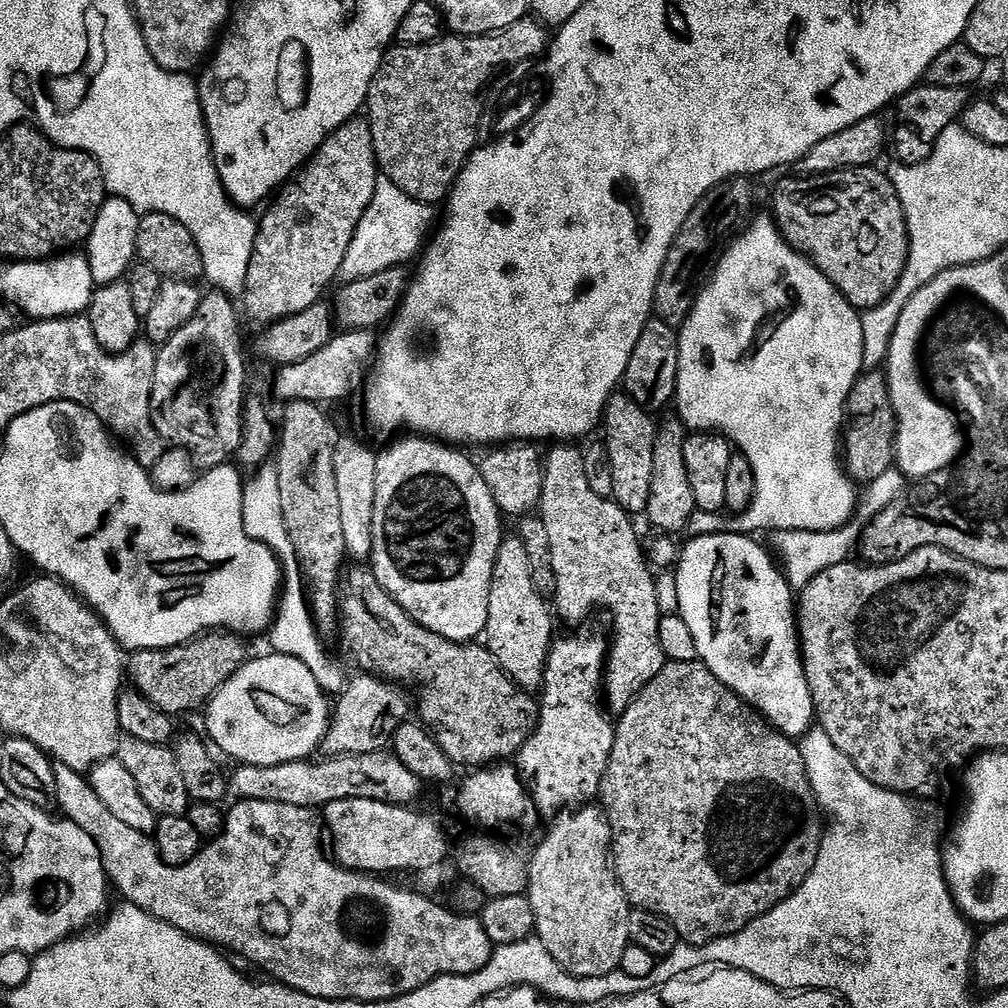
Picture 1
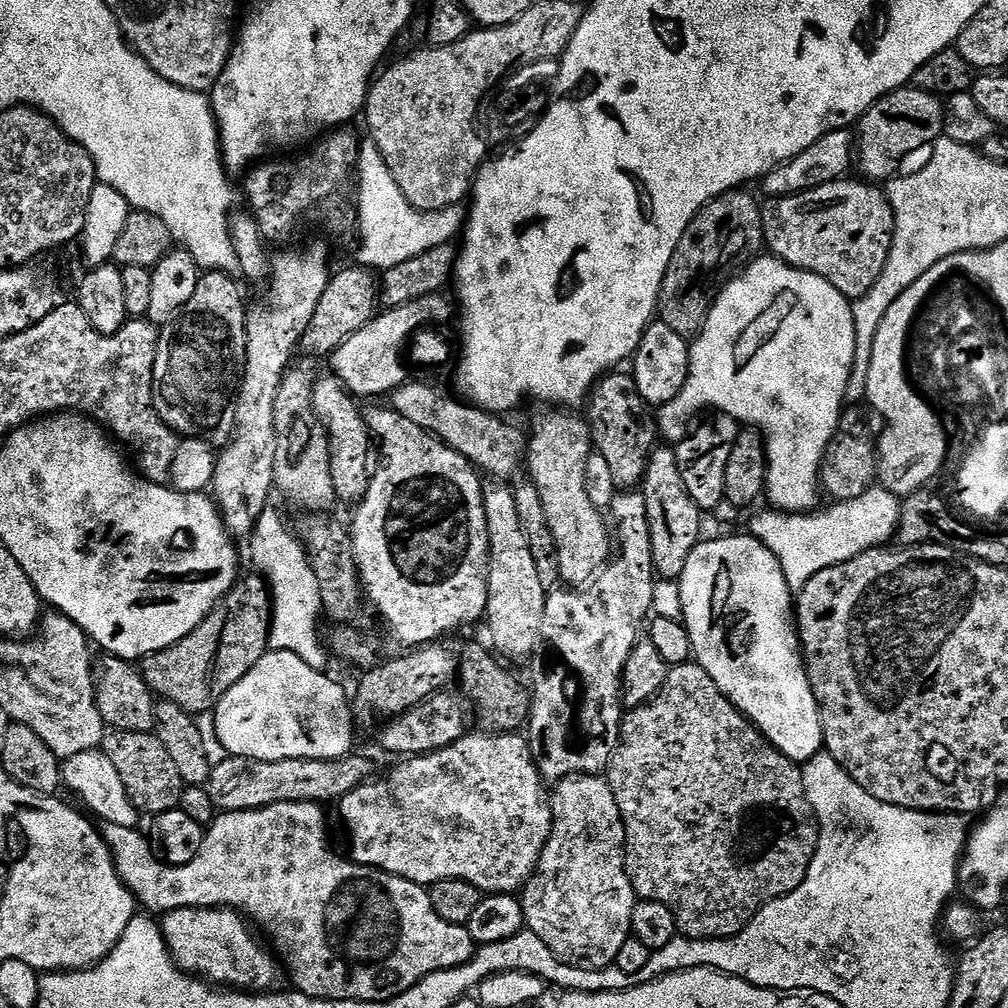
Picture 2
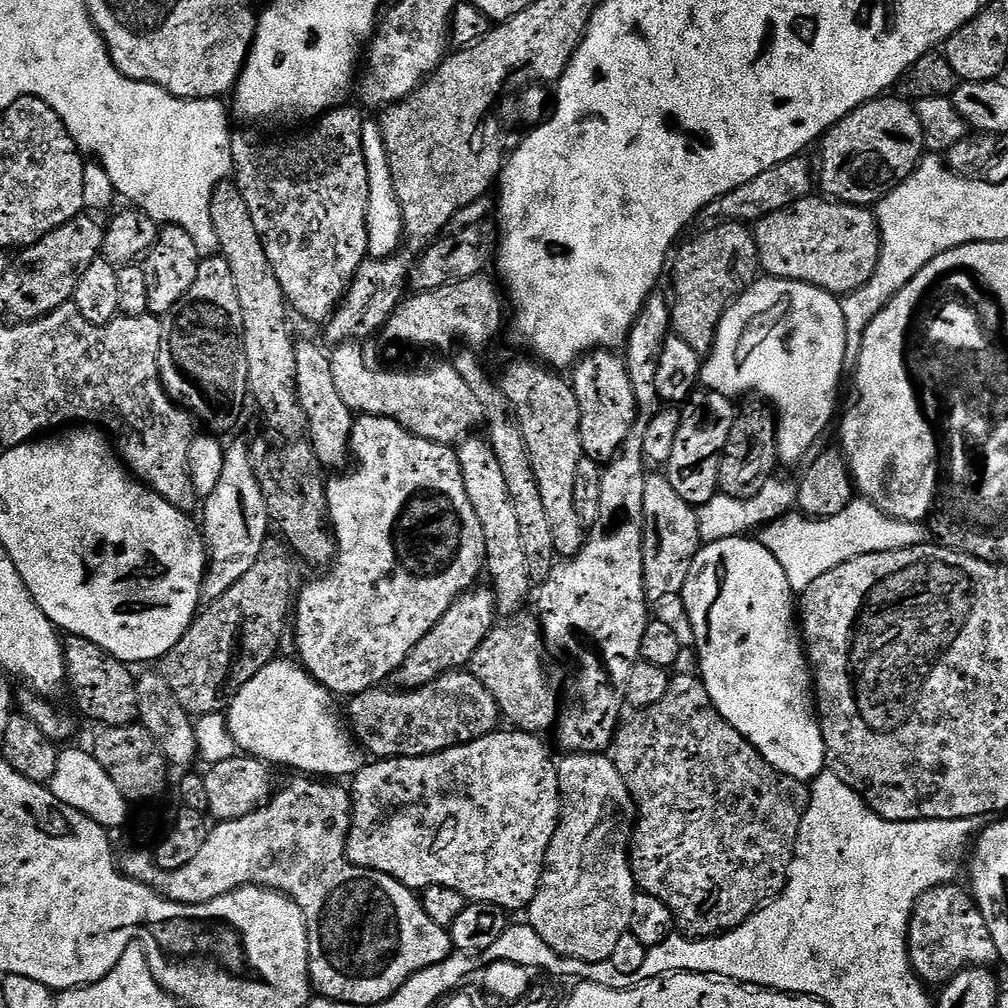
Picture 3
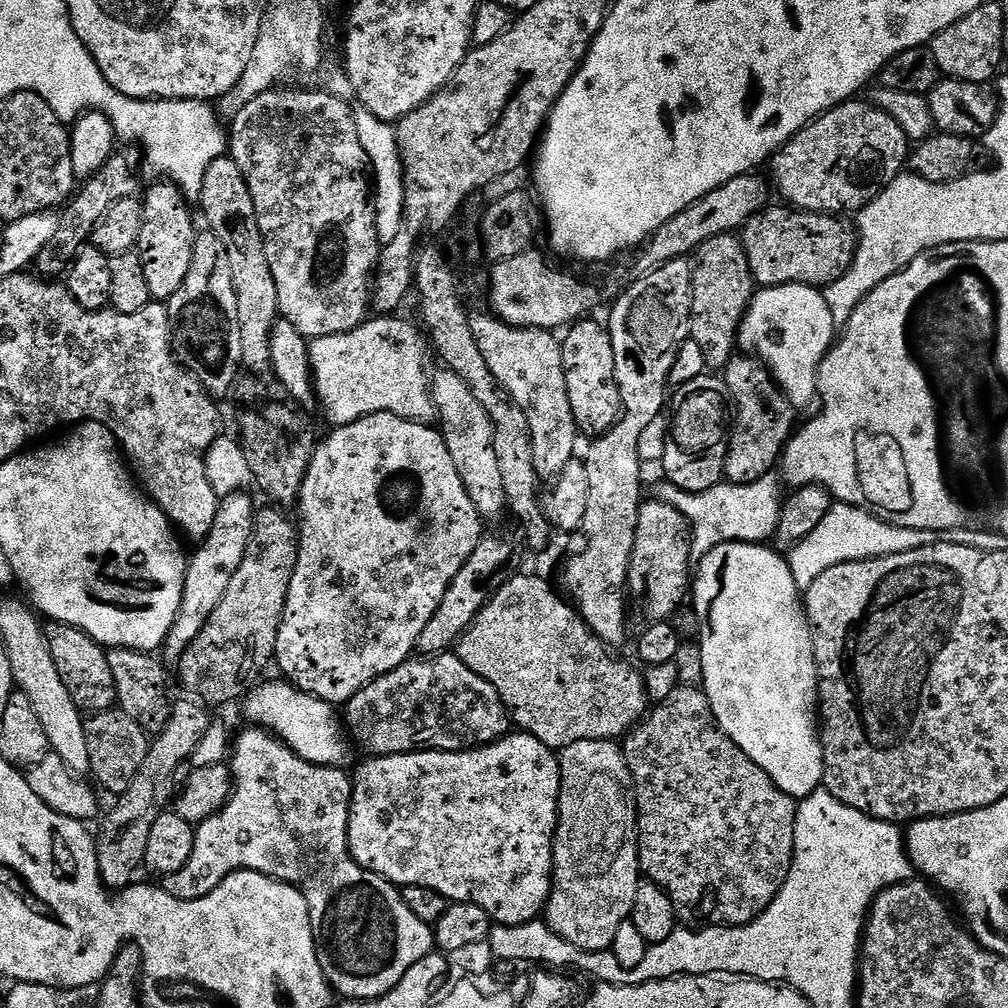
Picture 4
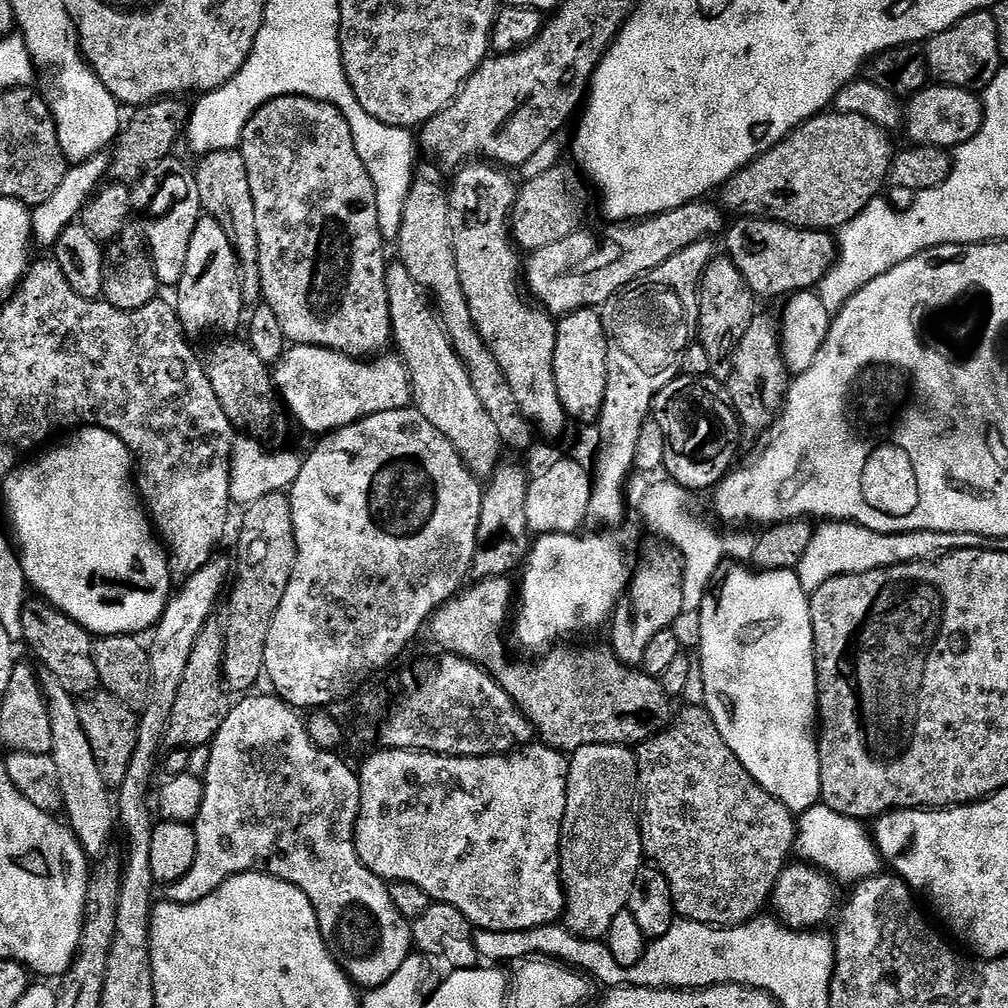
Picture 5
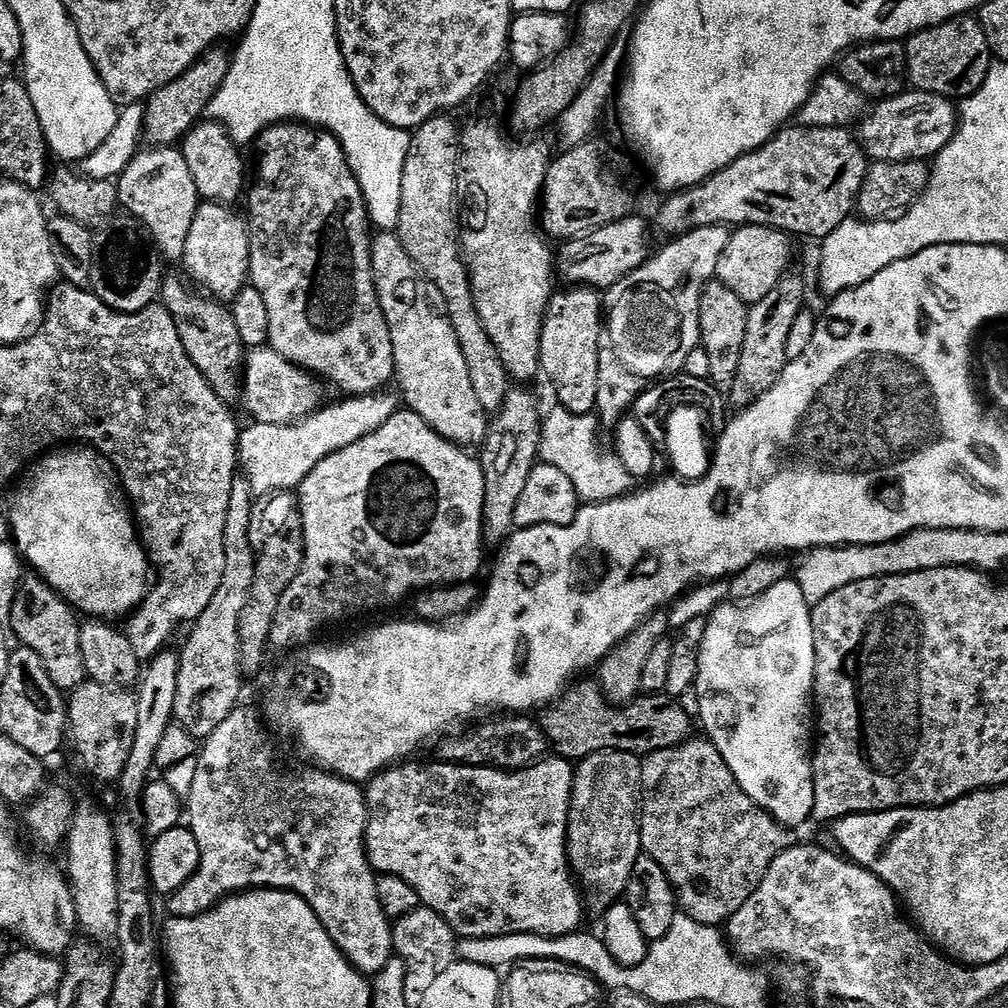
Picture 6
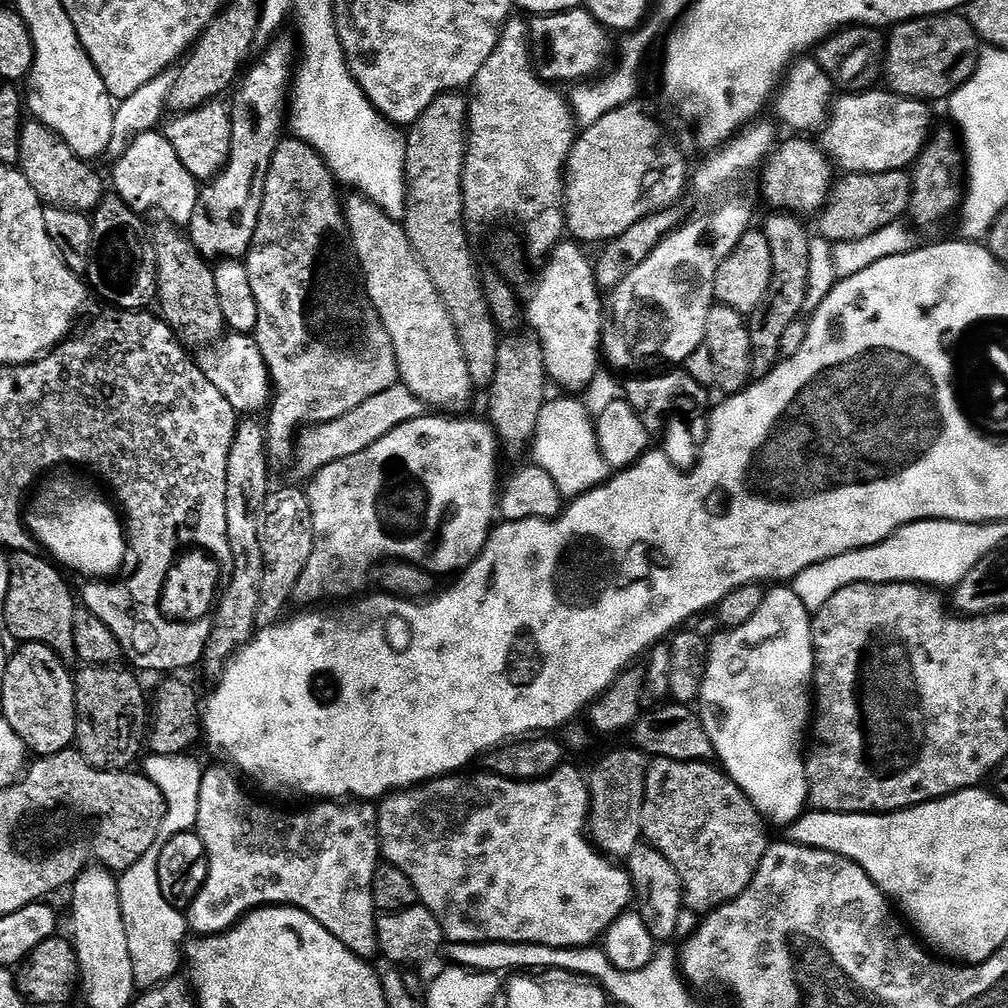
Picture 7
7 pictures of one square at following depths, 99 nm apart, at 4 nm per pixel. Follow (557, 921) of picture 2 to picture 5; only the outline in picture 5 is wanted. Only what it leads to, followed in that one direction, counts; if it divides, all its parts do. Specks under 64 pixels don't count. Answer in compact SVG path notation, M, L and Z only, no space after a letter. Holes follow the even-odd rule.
M595 744L594 746L582 746L578 751L571 753L568 762L568 789L566 790L566 810L562 822L562 834L560 835L560 877L564 883L564 895L566 903L562 917L563 927L584 940L603 941L607 937L610 925L618 914L625 912L630 898L630 889L634 887L634 878L638 878L638 870L645 863L644 843L640 833L641 813L638 811L638 789L640 788L640 771L636 765L636 752L631 747L623 744Z

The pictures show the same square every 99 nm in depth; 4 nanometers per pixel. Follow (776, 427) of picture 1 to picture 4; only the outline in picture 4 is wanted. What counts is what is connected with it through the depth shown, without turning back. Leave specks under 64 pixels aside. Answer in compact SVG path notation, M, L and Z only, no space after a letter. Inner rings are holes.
M783 284L777 288L761 287L753 295L748 313L740 324L738 348L744 354L756 352L755 359L771 372L780 389L788 395L788 401L793 406L801 406L800 404L808 404L812 399L817 399L820 367L837 336L834 314L830 314L830 306L826 306L826 298L821 289L812 288L808 284Z

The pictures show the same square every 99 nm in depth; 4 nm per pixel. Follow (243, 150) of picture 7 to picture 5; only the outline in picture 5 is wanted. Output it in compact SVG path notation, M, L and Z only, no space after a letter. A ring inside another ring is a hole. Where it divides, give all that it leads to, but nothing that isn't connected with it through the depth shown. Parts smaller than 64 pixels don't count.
M201 215L198 226L194 226L194 235L190 237L190 250L186 254L186 270L182 270L182 282L176 285L174 295L177 296L177 300L174 300L176 317L184 327L184 335L189 338L204 336L207 332L232 334L239 324L241 327L246 305L240 285L240 264L236 261L234 246L230 246L230 238L226 238L226 230L222 230L222 226L218 226L218 222L214 222L210 215Z

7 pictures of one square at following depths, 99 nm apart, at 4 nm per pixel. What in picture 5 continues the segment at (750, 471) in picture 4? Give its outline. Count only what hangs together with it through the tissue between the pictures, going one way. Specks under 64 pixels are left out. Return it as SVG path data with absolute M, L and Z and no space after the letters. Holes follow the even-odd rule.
M763 312L753 316L746 334L742 334L742 342L738 342L738 350L734 354L732 373L726 381L727 399L745 433L763 433L771 428L777 416L783 413L788 398L790 373L784 361L784 346L780 342L781 321Z

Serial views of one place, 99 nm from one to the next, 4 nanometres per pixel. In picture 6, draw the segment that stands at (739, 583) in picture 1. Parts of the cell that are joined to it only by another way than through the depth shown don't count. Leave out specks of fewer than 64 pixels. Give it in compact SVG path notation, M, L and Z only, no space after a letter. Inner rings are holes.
M789 578L778 582L778 586L770 586L766 594L747 602L722 602L707 617L703 625L704 637L698 640L700 654L700 669L696 679L694 697L700 707L700 720L704 723L703 735L712 741L712 745L722 754L726 766L734 774L738 786L742 786L744 793L762 810L766 810L779 824L789 830L796 830L799 824L813 819L814 810L814 774L812 773L812 757L810 749L814 744L814 689L816 686L816 655L814 654L814 626L812 625L812 608L807 598L802 594L800 585L795 579Z

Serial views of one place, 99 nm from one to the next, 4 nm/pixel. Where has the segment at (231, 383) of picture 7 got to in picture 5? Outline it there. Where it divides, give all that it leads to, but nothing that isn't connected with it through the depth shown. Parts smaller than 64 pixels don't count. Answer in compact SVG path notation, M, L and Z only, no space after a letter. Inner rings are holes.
M292 344L285 347L284 353L272 368L272 380L277 393L291 419L296 420L316 438L323 438L329 432L350 426L354 422L366 419L386 410L402 410L412 404L412 383L408 377L408 367L399 355L380 354L375 358L357 358L335 352L322 346L309 344Z

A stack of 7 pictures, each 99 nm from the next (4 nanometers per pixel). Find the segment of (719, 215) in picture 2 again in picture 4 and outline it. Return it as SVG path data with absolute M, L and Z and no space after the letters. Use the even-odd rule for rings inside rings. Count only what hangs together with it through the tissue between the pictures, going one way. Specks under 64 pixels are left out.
M729 234L710 238L694 256L692 270L692 331L690 339L698 342L709 369L723 370L738 348L740 324L748 313L748 305L758 285L752 279L750 262L746 258L744 241Z

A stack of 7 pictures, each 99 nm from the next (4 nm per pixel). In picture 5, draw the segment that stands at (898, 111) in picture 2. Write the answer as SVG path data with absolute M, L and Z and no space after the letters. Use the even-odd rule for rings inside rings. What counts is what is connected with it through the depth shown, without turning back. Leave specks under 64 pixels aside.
M825 111L813 120L808 120L801 128L794 129L782 142L733 174L719 189L719 203L729 213L737 212L735 215L740 218L777 220L780 224L795 228L839 230L851 222L870 201L877 199L881 195L880 187L889 181L894 147L888 136L891 135L885 129L865 116Z

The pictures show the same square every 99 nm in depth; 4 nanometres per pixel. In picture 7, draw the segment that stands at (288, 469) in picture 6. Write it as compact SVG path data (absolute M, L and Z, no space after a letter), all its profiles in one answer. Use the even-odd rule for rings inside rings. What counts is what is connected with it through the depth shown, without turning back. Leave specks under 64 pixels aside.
M397 382L390 390L382 390L382 394L374 394L374 398L366 398L362 406L350 410L350 414L342 414L342 418L334 418L325 424L313 424L299 433L294 444L294 461L296 472L305 478L311 478L326 466L338 462L342 458L350 458L350 454L362 454L378 438L386 438L390 430L402 426L406 422L414 422L414 418L425 415L426 406L406 385Z

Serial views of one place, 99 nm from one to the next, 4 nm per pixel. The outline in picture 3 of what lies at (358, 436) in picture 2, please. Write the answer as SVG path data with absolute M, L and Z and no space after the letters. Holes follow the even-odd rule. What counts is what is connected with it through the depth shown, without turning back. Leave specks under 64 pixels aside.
M297 339L295 345L294 362L296 363L298 402L310 425L310 443L314 454L325 469L347 469L350 464L354 413L350 410L350 406L346 406L346 402L342 402L342 394L338 394L338 386L334 383L332 357L327 351L323 352L312 340Z

